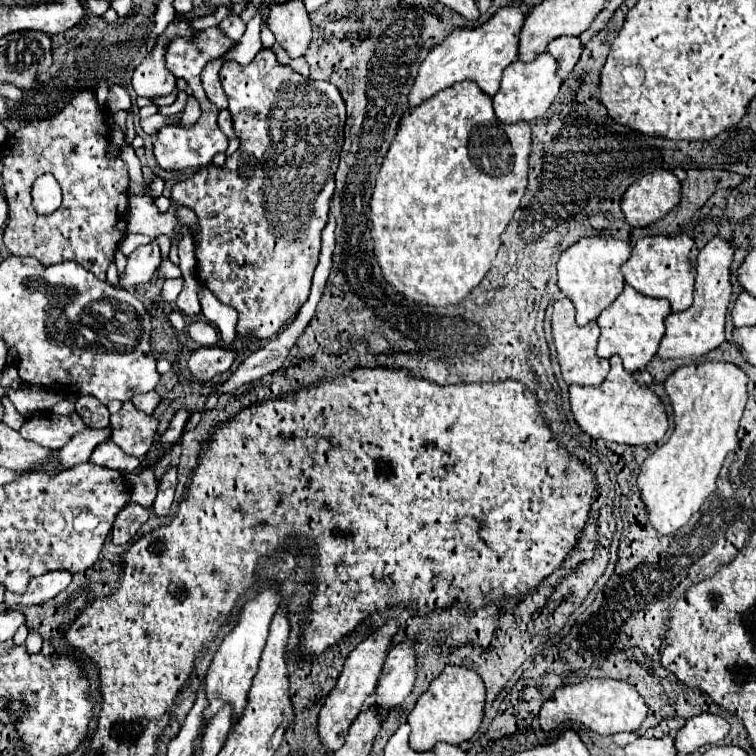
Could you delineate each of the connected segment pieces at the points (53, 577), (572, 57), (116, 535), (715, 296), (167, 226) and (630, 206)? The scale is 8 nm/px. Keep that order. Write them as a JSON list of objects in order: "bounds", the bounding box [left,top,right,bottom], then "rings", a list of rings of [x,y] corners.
[{"bounds":[5,570,71,606],"rings":[[[55,570],[55,572],[49,572],[49,574],[41,574],[41,578],[33,578],[33,582],[29,582],[25,594],[5,592],[5,604],[7,606],[43,604],[43,602],[55,598],[59,592],[63,592],[69,584],[71,584],[71,574],[65,572],[65,570]]]},{"bounds":[547,36,581,80],"rings":[[[575,36],[557,38],[557,40],[549,42],[547,52],[557,60],[557,76],[559,76],[561,80],[565,80],[565,78],[571,74],[573,66],[577,64],[577,60],[579,60],[581,42],[579,42],[579,38],[575,38]]]},{"bounds":[111,504,149,544],"rings":[[[127,504],[115,518],[113,530],[111,530],[111,542],[113,544],[127,544],[139,526],[149,518],[149,510],[141,508],[139,504]]]},{"bounds":[657,238,733,360],"rings":[[[713,238],[699,250],[697,256],[697,276],[695,276],[695,302],[689,310],[679,314],[669,314],[665,318],[665,336],[659,344],[657,358],[661,360],[699,360],[715,350],[725,340],[725,312],[731,302],[731,282],[729,264],[733,260],[733,246],[723,238]]]},{"bounds":[129,48,345,338],"rings":[[[263,48],[261,52],[257,52],[257,56],[253,58],[253,62],[249,66],[237,66],[237,62],[225,62],[221,72],[219,72],[223,90],[229,98],[229,112],[233,118],[233,130],[239,136],[241,144],[239,148],[225,160],[223,168],[201,168],[195,176],[177,182],[173,186],[171,192],[171,208],[167,212],[159,212],[157,206],[153,204],[151,198],[139,196],[139,194],[129,194],[129,232],[139,232],[139,234],[147,234],[151,238],[155,238],[157,234],[167,234],[173,236],[173,230],[177,228],[177,216],[175,216],[175,204],[185,204],[191,210],[195,210],[195,214],[199,216],[199,236],[195,236],[197,240],[197,248],[195,248],[195,256],[197,256],[197,278],[199,282],[203,282],[217,300],[221,300],[223,304],[231,306],[237,310],[239,314],[239,322],[237,322],[237,334],[241,336],[255,336],[255,338],[271,338],[273,334],[277,334],[281,330],[281,326],[289,320],[293,320],[297,316],[297,312],[301,310],[301,306],[307,302],[309,298],[309,288],[311,288],[311,278],[319,260],[319,250],[321,250],[321,230],[327,224],[327,216],[329,216],[329,202],[335,190],[335,172],[337,172],[337,164],[339,164],[339,152],[343,146],[343,132],[345,132],[345,100],[339,92],[337,86],[327,84],[327,82],[309,82],[307,78],[303,78],[301,74],[297,74],[291,66],[283,66],[277,62],[275,50],[273,48]]]},{"bounds":[621,170,681,226],"rings":[[[655,170],[633,182],[621,196],[621,210],[631,226],[661,220],[679,202],[681,184],[669,170]]]}]

